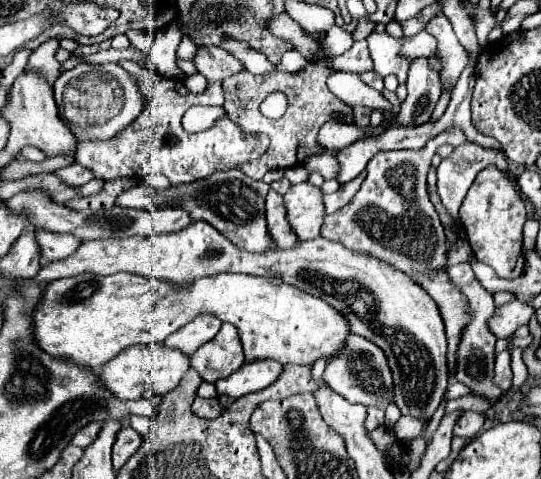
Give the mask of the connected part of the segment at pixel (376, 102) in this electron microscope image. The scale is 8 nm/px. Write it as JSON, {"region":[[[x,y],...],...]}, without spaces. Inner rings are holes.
{"region":[[[343,71],[333,73],[327,79],[327,85],[329,85],[333,95],[337,95],[343,103],[347,103],[351,107],[367,105],[371,109],[381,107],[381,109],[391,111],[391,103],[387,103],[387,99],[379,91],[375,91],[369,85],[365,85],[361,81],[361,77],[355,75],[355,73],[343,73]]]}

